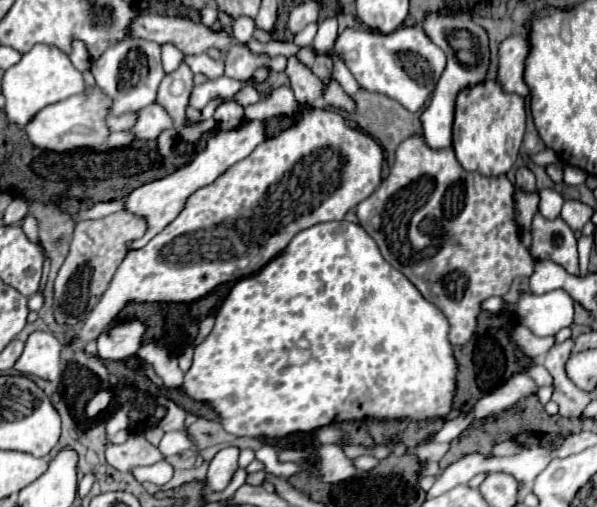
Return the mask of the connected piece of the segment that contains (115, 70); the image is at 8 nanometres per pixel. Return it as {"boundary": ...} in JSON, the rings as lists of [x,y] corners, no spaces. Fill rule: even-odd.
{"boundary":[[[125,40],[119,46],[111,46],[101,58],[93,60],[91,72],[101,92],[111,100],[109,116],[123,116],[137,112],[155,102],[161,80],[165,78],[161,66],[161,46],[149,40]]]}

